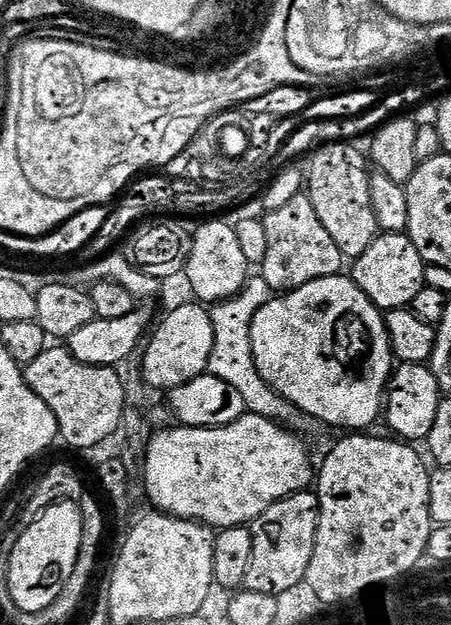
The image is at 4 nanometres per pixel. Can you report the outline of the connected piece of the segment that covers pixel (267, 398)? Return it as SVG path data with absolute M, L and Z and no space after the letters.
M252 277L248 280L248 286L240 290L239 295L211 308L216 341L214 353L208 362L208 371L222 377L222 381L234 385L234 389L242 393L251 414L280 417L284 410L289 410L290 404L274 388L269 387L268 382L258 373L252 352L252 322L258 309L262 309L262 305L269 303L273 297L274 293L263 277Z

